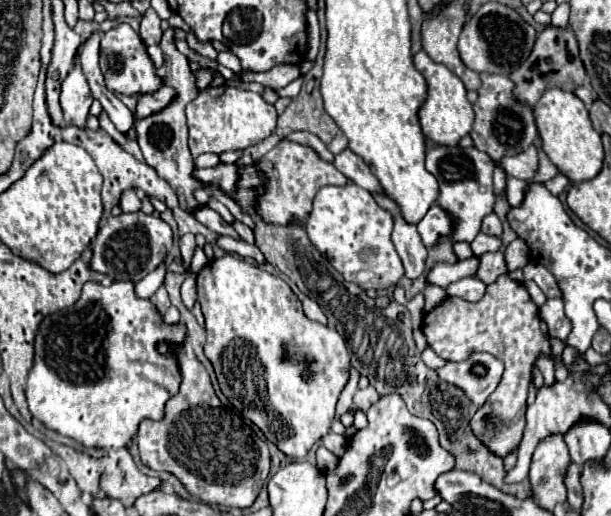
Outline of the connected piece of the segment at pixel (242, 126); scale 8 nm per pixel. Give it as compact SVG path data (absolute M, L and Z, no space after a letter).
M212 69L194 71L198 97L190 101L190 105L186 107L188 131L190 131L188 145L194 157L202 153L224 153L232 149L246 149L250 145L260 143L276 129L278 115L272 103L264 101L260 93L244 91L228 83L212 85L214 75L216 73Z

